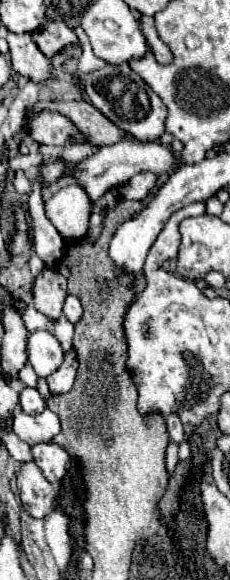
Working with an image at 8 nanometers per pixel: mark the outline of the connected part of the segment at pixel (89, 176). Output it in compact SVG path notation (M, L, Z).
M123 139L123 143L115 143L115 147L99 147L93 157L77 163L75 171L71 171L73 177L79 179L79 183L85 187L91 201L101 199L107 191L117 189L125 185L133 175L141 171L151 171L155 175L169 173L175 169L175 153L171 147L161 145L161 141L137 141L137 139Z

